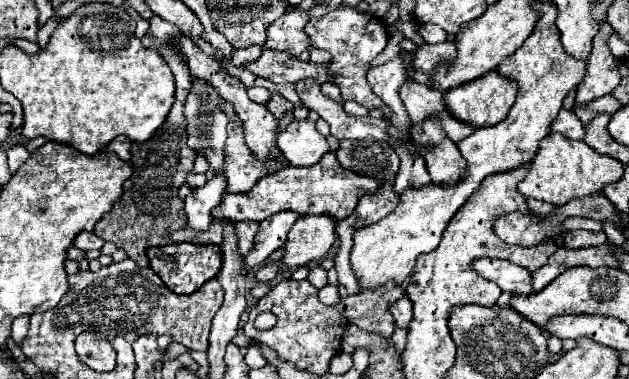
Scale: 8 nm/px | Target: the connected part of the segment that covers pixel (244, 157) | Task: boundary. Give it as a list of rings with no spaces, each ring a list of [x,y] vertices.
[[[230,102],[224,104],[224,112],[228,114],[228,140],[226,140],[226,180],[228,192],[244,194],[252,190],[260,178],[268,174],[276,174],[286,164],[280,158],[268,158],[268,162],[260,162],[254,152],[244,142],[244,128],[240,118],[236,116]]]

